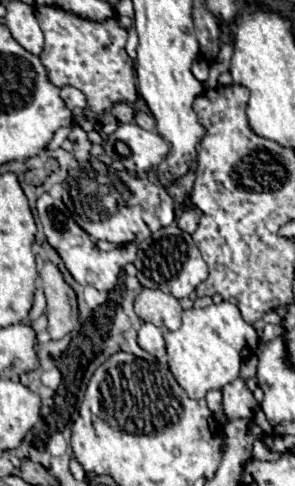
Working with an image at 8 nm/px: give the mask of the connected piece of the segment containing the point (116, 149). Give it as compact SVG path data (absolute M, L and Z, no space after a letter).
M120 124L102 146L112 160L136 170L136 174L156 168L170 150L168 142L158 132L148 132L138 124Z

